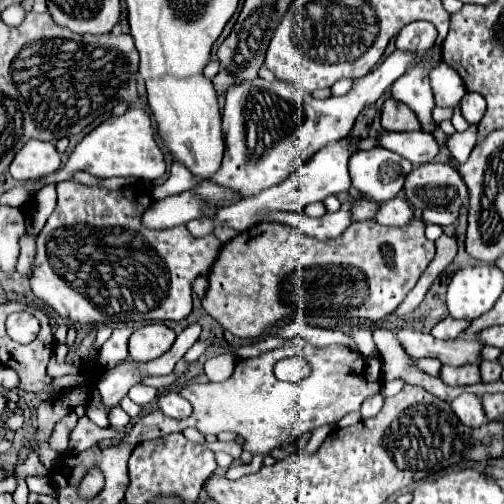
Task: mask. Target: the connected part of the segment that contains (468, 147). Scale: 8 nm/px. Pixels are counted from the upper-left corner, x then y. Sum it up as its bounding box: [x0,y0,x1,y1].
[444,126,478,162]

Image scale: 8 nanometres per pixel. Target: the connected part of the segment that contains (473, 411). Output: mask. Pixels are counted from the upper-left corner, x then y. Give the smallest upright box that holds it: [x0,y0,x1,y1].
[450,394,486,428]

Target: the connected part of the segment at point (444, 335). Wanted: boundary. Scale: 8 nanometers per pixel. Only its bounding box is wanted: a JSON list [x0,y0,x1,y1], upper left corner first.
[432,316,468,340]

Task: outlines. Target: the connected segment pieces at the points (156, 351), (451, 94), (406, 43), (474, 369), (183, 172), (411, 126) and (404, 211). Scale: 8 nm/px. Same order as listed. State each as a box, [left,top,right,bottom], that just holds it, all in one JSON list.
[[130,322,176,362],[430,62,466,106],[396,22,438,52],[440,364,480,386],[158,164,200,198],[380,100,420,132],[374,196,414,228]]

